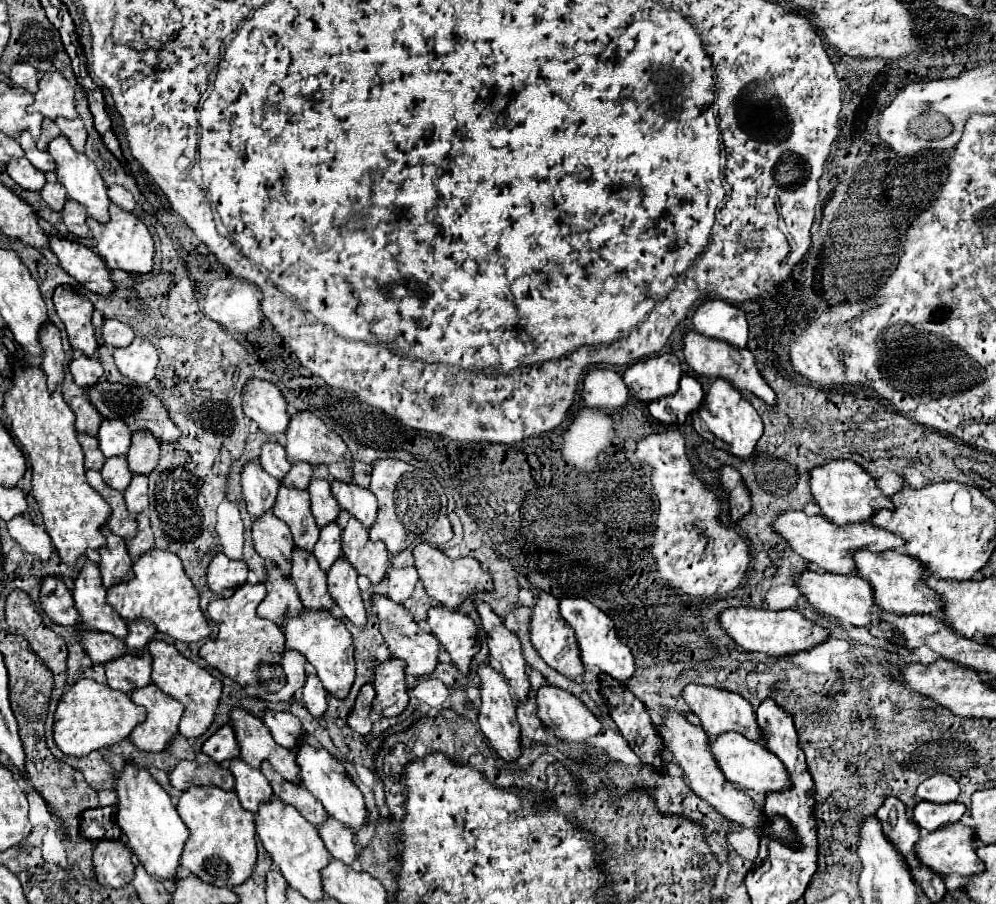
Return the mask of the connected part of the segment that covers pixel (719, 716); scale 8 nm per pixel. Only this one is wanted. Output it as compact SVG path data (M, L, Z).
M689 683L683 689L683 699L687 701L689 709L699 717L701 727L709 737L717 737L717 735L727 733L727 731L737 731L737 733L745 735L747 739L751 739L751 741L761 739L761 731L759 731L757 721L755 721L755 711L751 709L749 701L745 701L741 695L725 691L725 689L717 689L717 687Z

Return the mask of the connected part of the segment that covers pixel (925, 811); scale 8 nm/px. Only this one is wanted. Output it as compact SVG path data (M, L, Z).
M919 801L913 809L913 821L927 831L935 831L943 825L955 823L961 819L961 815L967 811L967 807L963 803L945 803L945 805L937 805L937 803L927 803L927 801Z

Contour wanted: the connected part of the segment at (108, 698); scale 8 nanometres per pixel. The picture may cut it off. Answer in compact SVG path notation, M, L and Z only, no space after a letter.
M79 679L59 699L53 723L53 739L65 755L85 757L107 745L125 739L137 723L145 719L145 709L135 705L127 693L115 691L93 679Z

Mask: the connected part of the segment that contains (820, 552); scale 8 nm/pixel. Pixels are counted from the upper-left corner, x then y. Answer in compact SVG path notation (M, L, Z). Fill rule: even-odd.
M785 511L775 519L771 529L781 535L795 553L799 553L805 561L815 563L817 567L831 571L831 573L853 573L853 551L857 549L869 549L869 551L885 551L885 549L901 549L903 539L897 535L865 523L851 523L851 525L833 525L823 515L805 515L803 511Z

